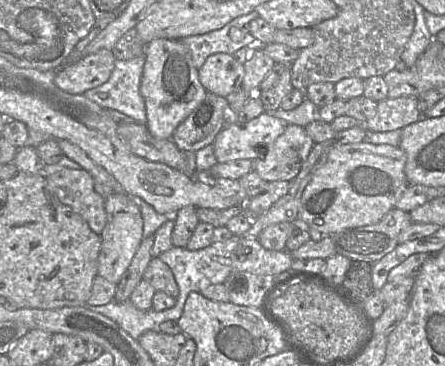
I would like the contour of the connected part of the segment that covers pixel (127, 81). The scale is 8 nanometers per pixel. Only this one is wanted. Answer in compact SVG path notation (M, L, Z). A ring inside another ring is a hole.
M144 53L130 60L117 60L110 78L102 85L87 90L83 95L103 109L117 110L141 125L146 125L145 101L140 93L140 83L145 64ZM100 94L107 94L103 99Z

